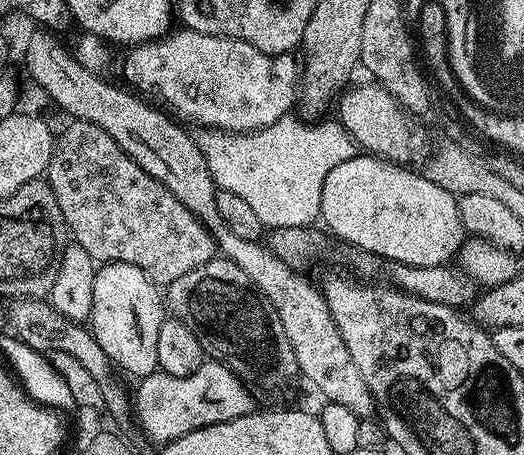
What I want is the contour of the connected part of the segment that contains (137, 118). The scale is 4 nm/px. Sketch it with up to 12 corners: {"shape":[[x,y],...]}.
{"shape":[[34,28],[29,78],[100,126],[272,304],[301,378],[360,418],[374,399],[319,285],[232,234],[197,141]]}

